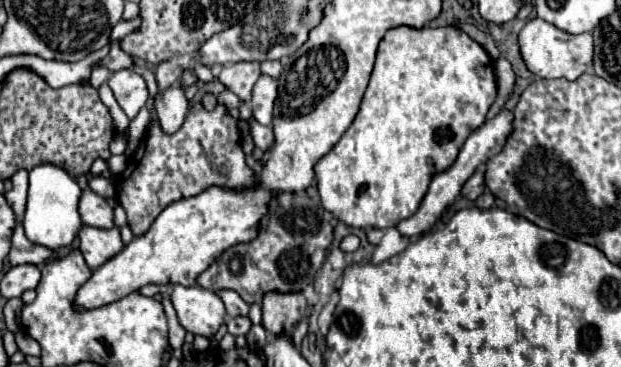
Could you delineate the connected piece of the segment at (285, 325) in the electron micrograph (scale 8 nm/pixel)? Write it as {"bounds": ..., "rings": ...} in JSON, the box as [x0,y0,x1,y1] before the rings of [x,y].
{"bounds":[263,292,307,336],"rings":[[[269,292],[263,298],[263,328],[271,336],[279,332],[293,332],[293,328],[307,318],[305,296],[299,294],[279,294]]]}

